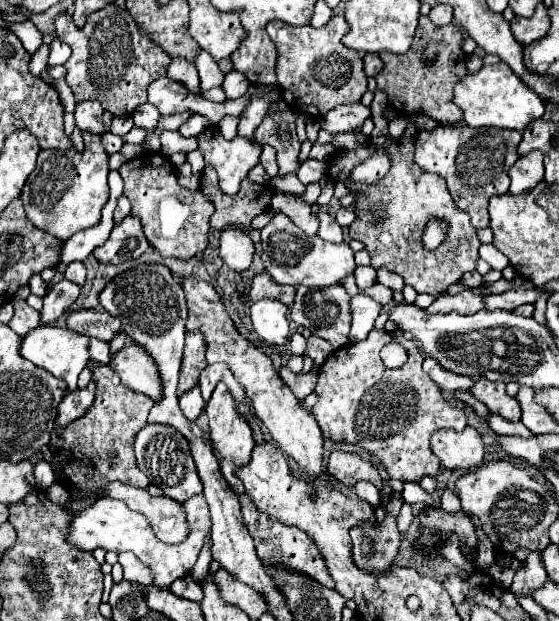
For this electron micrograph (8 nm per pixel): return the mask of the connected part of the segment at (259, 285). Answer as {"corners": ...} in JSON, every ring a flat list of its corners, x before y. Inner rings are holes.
{"corners":[[263,271,263,273,259,273,259,275,253,279,249,297,251,297,251,301,265,299,265,297,281,299,281,301,287,303,287,307,291,307,291,305,293,305,293,299,295,299,295,287,279,285,279,283,275,283,275,281]]}

